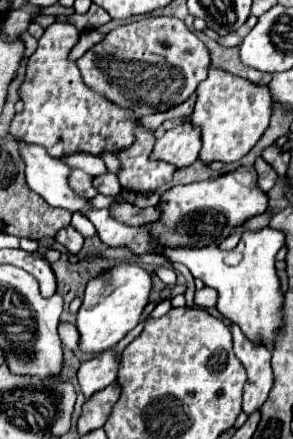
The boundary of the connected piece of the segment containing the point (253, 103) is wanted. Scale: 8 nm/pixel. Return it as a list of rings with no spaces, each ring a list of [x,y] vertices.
[[[210,66],[208,78],[196,88],[196,106],[192,122],[202,128],[202,150],[200,160],[210,164],[212,160],[236,162],[260,140],[270,124],[272,116],[272,96],[270,88],[230,74],[222,68]]]

